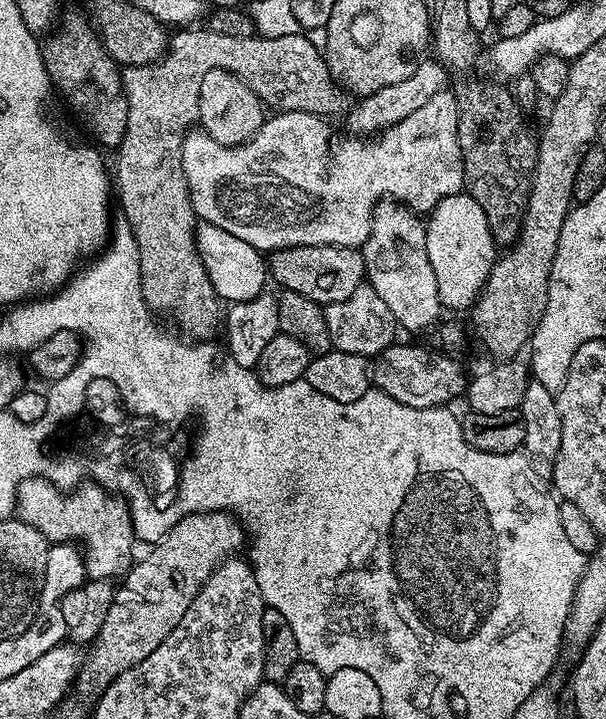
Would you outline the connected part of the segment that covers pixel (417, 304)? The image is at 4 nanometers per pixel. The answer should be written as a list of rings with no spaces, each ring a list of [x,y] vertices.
[[[383,200],[372,212],[371,232],[361,249],[369,287],[389,307],[397,325],[410,332],[426,330],[433,323],[434,326],[442,313],[434,268],[426,254],[426,232],[423,219],[413,210]]]

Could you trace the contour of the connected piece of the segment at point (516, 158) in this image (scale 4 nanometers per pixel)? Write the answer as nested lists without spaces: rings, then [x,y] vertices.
[[[487,83],[488,84],[468,84],[461,92],[458,92],[458,103],[460,106],[460,113],[458,114],[458,146],[460,147],[462,162],[464,163],[466,192],[475,198],[478,204],[482,206],[482,211],[486,214],[486,221],[489,222],[490,234],[493,236],[496,244],[500,246],[511,246],[515,244],[517,236],[520,235],[520,225],[524,222],[524,208],[528,205],[528,191],[532,185],[532,171],[536,165],[536,140],[533,139],[533,137],[523,136],[523,134],[520,133],[520,109],[522,108],[516,97],[513,96],[513,93],[509,91],[503,83]]]

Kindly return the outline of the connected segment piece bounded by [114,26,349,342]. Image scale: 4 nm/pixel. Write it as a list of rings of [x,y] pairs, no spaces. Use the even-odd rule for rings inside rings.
[[[200,26],[195,30],[177,31],[169,39],[167,52],[154,63],[138,64],[123,69],[128,118],[126,134],[118,149],[120,157],[116,160],[116,168],[114,164],[118,204],[120,200],[120,208],[124,211],[121,212],[123,219],[132,225],[132,233],[138,242],[140,281],[145,302],[153,313],[161,317],[169,316],[177,324],[175,327],[193,341],[211,341],[211,336],[222,328],[222,301],[216,295],[214,286],[210,286],[210,274],[206,274],[206,266],[202,266],[202,258],[196,249],[198,217],[192,208],[186,174],[182,170],[182,142],[186,133],[198,120],[198,96],[202,78],[209,74],[210,70],[221,68],[239,75],[269,109],[272,107],[272,110],[281,112],[312,112],[315,116],[325,118],[336,116],[340,111],[343,113],[349,107],[349,97],[330,74],[328,63],[324,61],[323,51],[318,47],[317,41],[315,44],[314,41],[307,40],[306,36],[251,34],[246,37],[232,37],[230,34],[211,32],[207,27]]]

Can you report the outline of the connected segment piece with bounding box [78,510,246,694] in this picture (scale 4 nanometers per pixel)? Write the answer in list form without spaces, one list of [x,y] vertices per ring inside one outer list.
[[[217,510],[214,512],[195,512],[189,516],[183,516],[183,518],[180,519],[180,521],[178,521],[176,525],[164,535],[163,540],[161,540],[159,544],[155,545],[155,547],[149,551],[152,553],[150,553],[149,556],[142,557],[141,560],[139,557],[139,559],[137,559],[135,563],[129,567],[123,579],[119,581],[118,587],[115,589],[113,602],[110,604],[110,610],[106,613],[106,620],[102,623],[102,628],[98,630],[96,639],[91,645],[90,651],[92,651],[92,653],[90,653],[89,656],[87,653],[86,663],[83,667],[81,667],[80,675],[78,677],[78,688],[81,688],[84,692],[92,691],[93,694],[99,694],[103,692],[104,689],[107,688],[117,676],[121,676],[123,672],[130,670],[134,666],[138,666],[142,662],[142,658],[150,658],[150,654],[154,654],[154,650],[158,650],[158,646],[162,646],[162,642],[168,637],[170,630],[174,630],[174,626],[178,626],[178,622],[182,622],[182,618],[186,614],[186,610],[190,610],[190,606],[194,602],[194,598],[202,590],[202,586],[208,581],[210,574],[214,569],[216,569],[217,564],[219,564],[222,560],[229,559],[229,557],[233,554],[239,553],[236,551],[238,551],[243,544],[245,547],[246,533],[244,526],[230,512]]]

